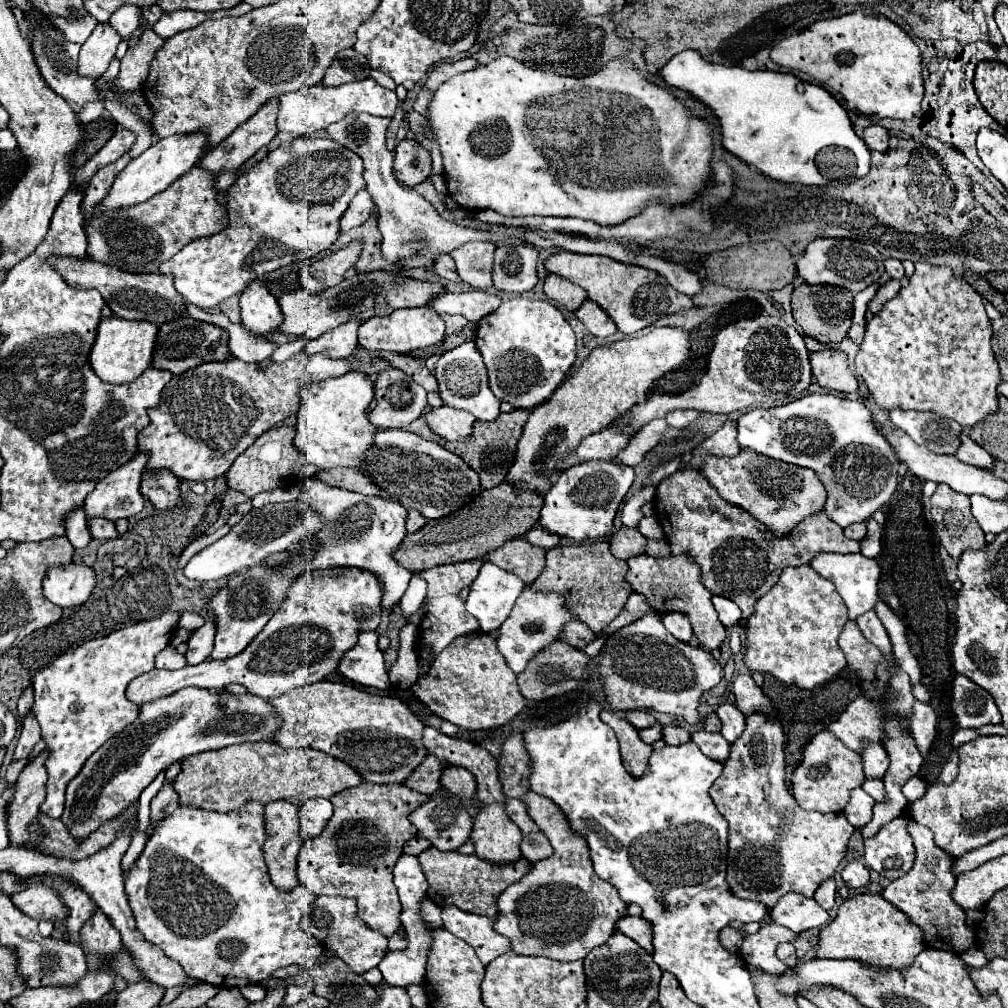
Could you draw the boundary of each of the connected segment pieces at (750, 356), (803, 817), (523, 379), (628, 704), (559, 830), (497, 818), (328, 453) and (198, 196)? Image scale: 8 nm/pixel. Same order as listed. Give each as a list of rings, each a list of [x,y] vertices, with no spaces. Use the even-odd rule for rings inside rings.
[[[756,317],[730,323],[716,335],[714,349],[710,353],[708,371],[702,381],[680,395],[652,395],[644,403],[630,409],[630,423],[626,431],[620,427],[606,427],[590,437],[586,437],[576,455],[582,461],[610,461],[618,463],[618,451],[630,443],[636,429],[658,417],[666,417],[672,409],[698,409],[708,413],[732,413],[740,409],[754,407],[774,407],[776,403],[786,403],[800,397],[812,383],[812,369],[808,361],[808,349],[804,337],[778,317]]]
[[[760,713],[746,717],[746,729],[738,741],[730,745],[730,757],[724,763],[722,775],[710,787],[714,805],[728,821],[728,885],[740,899],[760,901],[766,907],[774,907],[778,899],[790,891],[812,897],[818,885],[832,877],[848,851],[848,841],[854,827],[842,813],[822,815],[818,811],[806,811],[798,807],[796,799],[786,787],[786,761],[784,761],[784,731],[778,721],[770,721]]]
[[[514,297],[514,299],[502,301],[502,305],[494,313],[486,315],[478,323],[476,345],[484,357],[492,393],[500,401],[506,401],[516,409],[518,407],[532,409],[532,407],[548,401],[550,395],[566,379],[572,365],[576,363],[576,335],[574,335],[570,323],[564,319],[562,311],[548,301],[534,301],[534,299],[524,299],[524,297]]]
[[[646,615],[636,623],[610,635],[600,659],[600,675],[606,685],[606,699],[614,709],[654,709],[657,712],[682,716],[691,725],[700,720],[697,708],[702,693],[710,689],[708,683],[720,681],[720,673],[722,667],[710,651],[678,641],[666,631],[658,615]]]
[[[530,791],[526,793],[524,803],[528,805],[530,817],[544,831],[550,843],[554,843],[554,855],[540,863],[534,863],[532,871],[524,875],[522,881],[514,883],[498,897],[500,913],[494,929],[512,941],[514,953],[542,955],[558,961],[584,959],[594,947],[600,947],[602,943],[606,943],[606,939],[610,939],[610,935],[616,933],[614,923],[618,923],[618,919],[628,913],[628,903],[620,899],[616,887],[610,887],[610,883],[598,879],[594,865],[590,863],[590,853],[586,851],[586,839],[582,839],[582,835],[570,835],[570,823],[566,823],[566,815],[562,815],[558,807],[554,807],[552,799],[540,797],[538,793]]]
[[[426,727],[424,729],[424,745],[430,753],[438,755],[440,759],[448,761],[450,765],[466,767],[478,783],[478,799],[482,803],[476,819],[474,819],[474,829],[470,839],[476,845],[476,855],[482,859],[490,859],[492,863],[508,863],[520,857],[520,843],[522,843],[522,833],[518,825],[506,815],[506,795],[502,795],[502,783],[498,779],[498,761],[492,757],[486,749],[472,745],[470,741],[464,739],[454,739],[444,735],[438,729]]]
[[[362,371],[306,383],[300,391],[294,445],[312,465],[316,465],[318,471],[330,471],[336,467],[362,469],[366,465],[366,451],[374,445],[374,435],[378,431],[368,419],[372,399],[374,387]]]
[[[194,167],[190,175],[182,175],[178,183],[172,183],[172,187],[150,197],[142,205],[110,211],[90,221],[86,219],[84,229],[88,235],[88,257],[122,271],[158,271],[158,265],[172,259],[184,245],[192,243],[194,239],[214,235],[228,225],[228,213],[218,201],[214,181],[216,175],[202,171],[202,167]]]

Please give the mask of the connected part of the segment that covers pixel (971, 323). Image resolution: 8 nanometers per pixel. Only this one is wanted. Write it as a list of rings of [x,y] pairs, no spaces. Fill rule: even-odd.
[[[916,263],[916,271],[910,279],[906,279],[902,291],[868,321],[866,335],[854,359],[854,365],[864,379],[870,395],[882,409],[892,411],[892,407],[902,407],[914,411],[934,411],[942,417],[958,421],[968,429],[998,411],[996,389],[1002,377],[990,339],[992,323],[982,307],[982,297],[976,293],[976,289],[964,279],[954,277],[950,267]]]

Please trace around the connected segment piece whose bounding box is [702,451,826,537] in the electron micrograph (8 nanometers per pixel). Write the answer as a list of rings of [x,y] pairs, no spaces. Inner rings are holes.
[[[740,451],[734,459],[706,457],[702,473],[718,489],[722,499],[750,511],[750,515],[768,525],[768,529],[778,537],[786,535],[804,517],[820,511],[826,501],[826,489],[814,471],[770,459],[754,451]]]

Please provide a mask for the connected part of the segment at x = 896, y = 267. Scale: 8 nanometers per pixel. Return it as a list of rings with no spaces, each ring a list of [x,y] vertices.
[[[886,259],[884,265],[886,265],[886,273],[892,279],[904,279],[904,267],[902,267],[902,263],[898,259]]]

